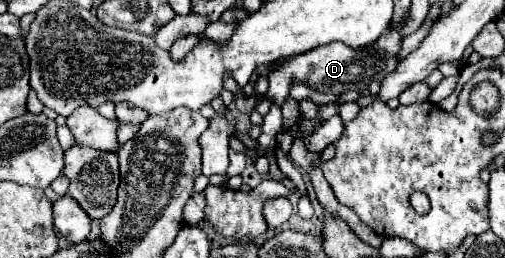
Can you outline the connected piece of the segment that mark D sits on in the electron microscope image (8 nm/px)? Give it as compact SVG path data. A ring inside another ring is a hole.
M399 25L389 27L375 45L371 47L363 47L363 49L351 49L343 43L329 43L317 49L311 49L303 55L295 55L291 59L285 59L283 63L277 63L275 69L269 71L267 79L269 79L269 89L263 97L257 95L247 95L231 77L225 77L225 89L231 91L235 95L235 107L239 113L243 115L251 115L257 107L257 103L261 99L269 99L269 101L287 101L289 97L289 89L293 83L305 83L309 85L313 91L321 91L321 93L333 93L339 95L343 91L359 91L365 89L371 81L381 81L383 77L387 77L391 71L395 71L397 67L397 53L399 53L399 45L401 45L401 35L399 35Z

